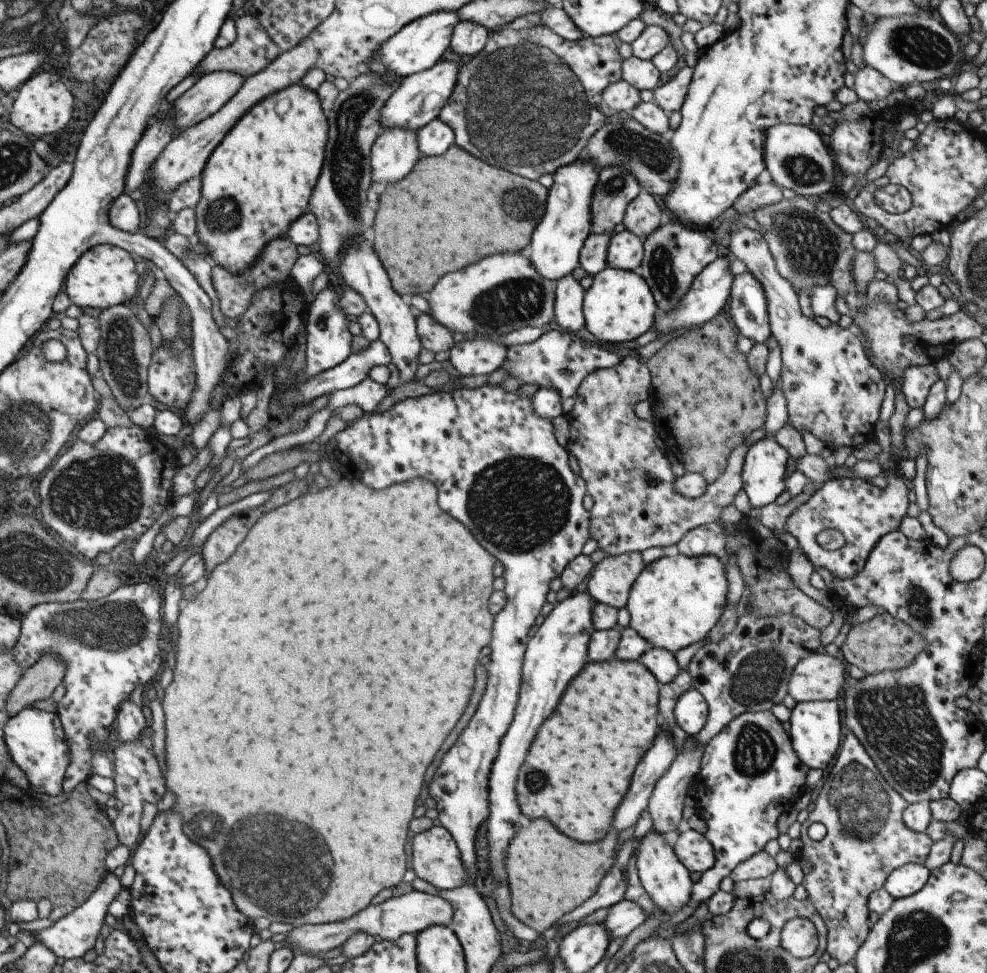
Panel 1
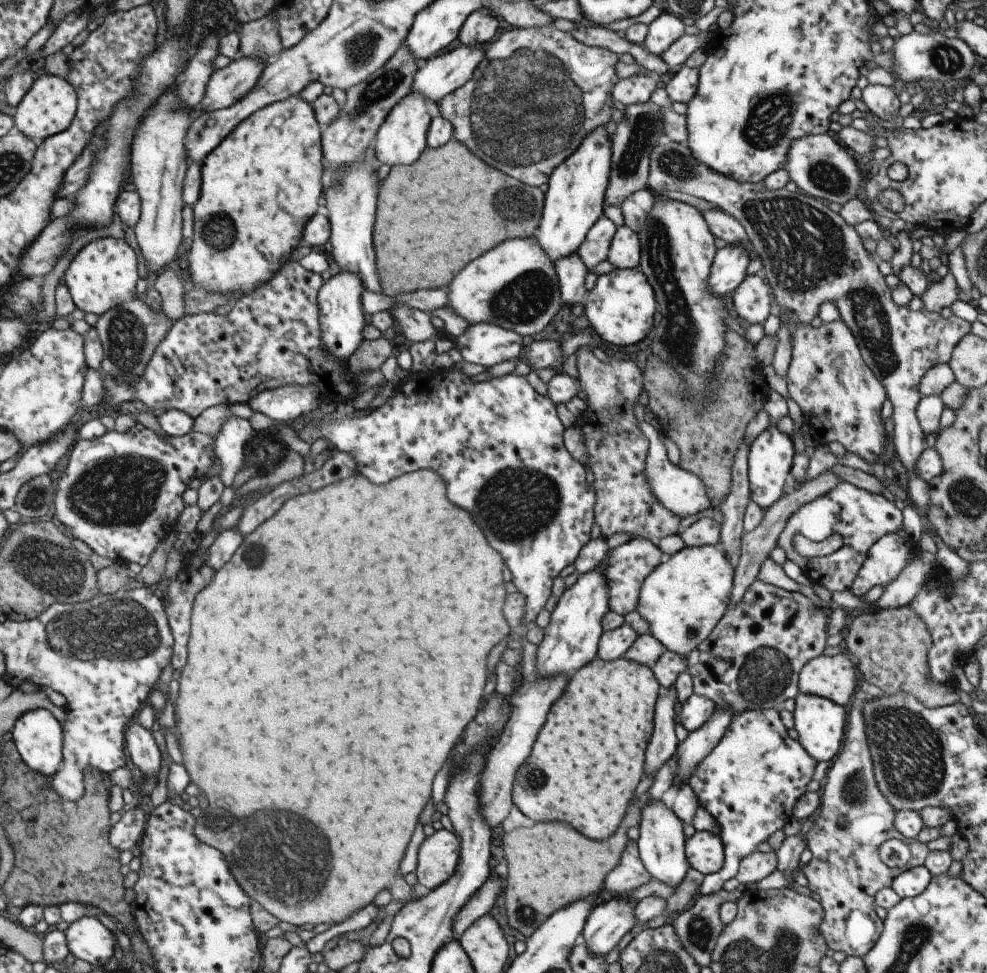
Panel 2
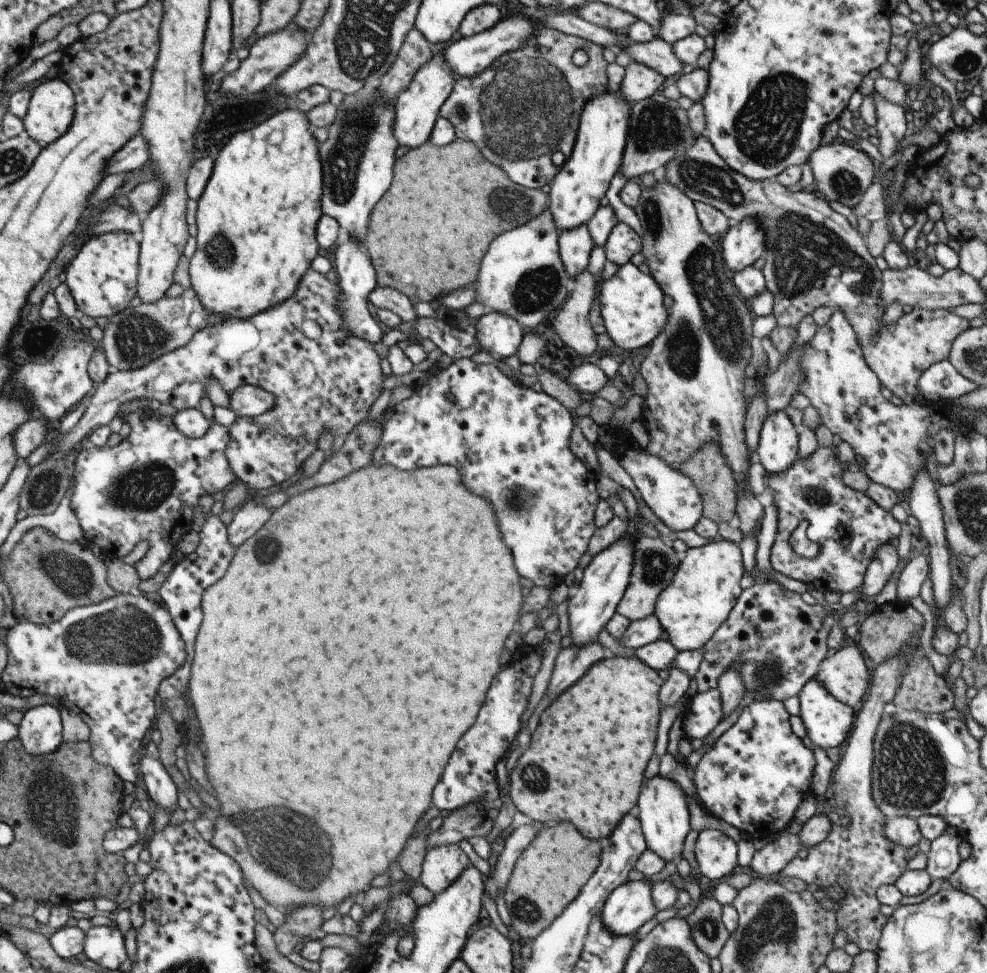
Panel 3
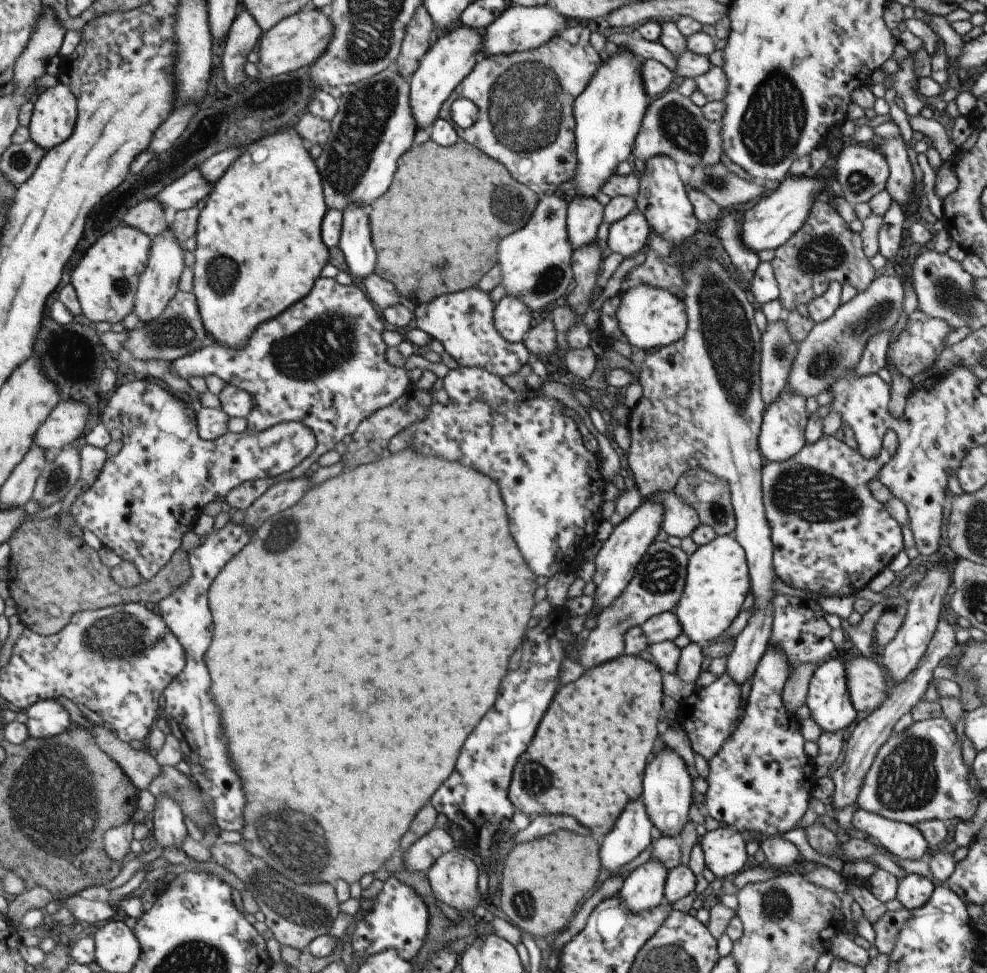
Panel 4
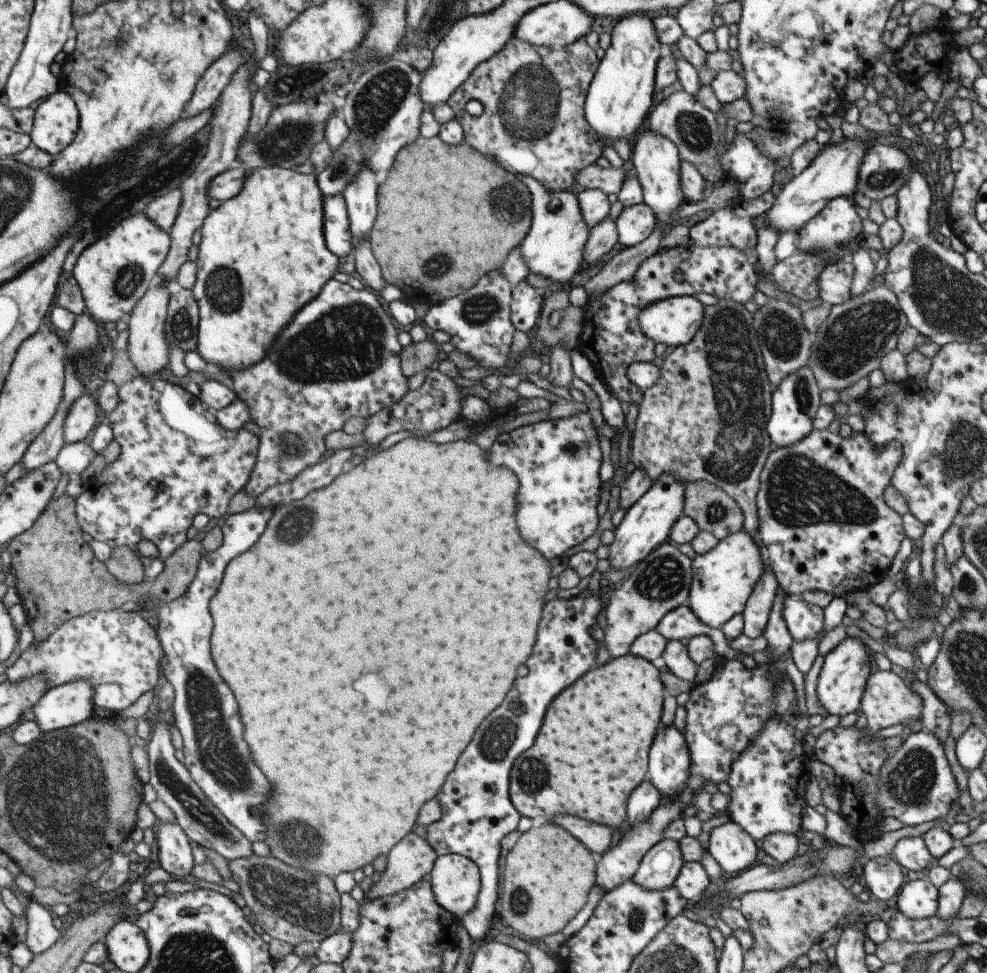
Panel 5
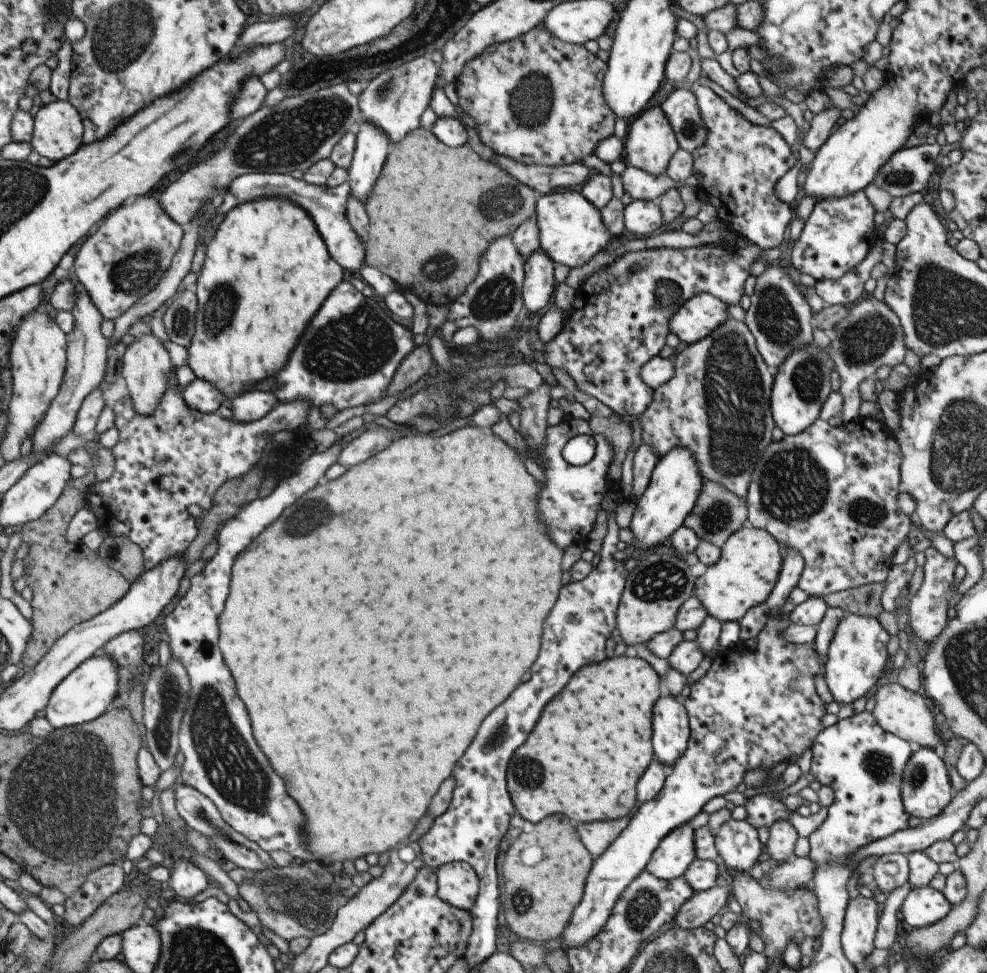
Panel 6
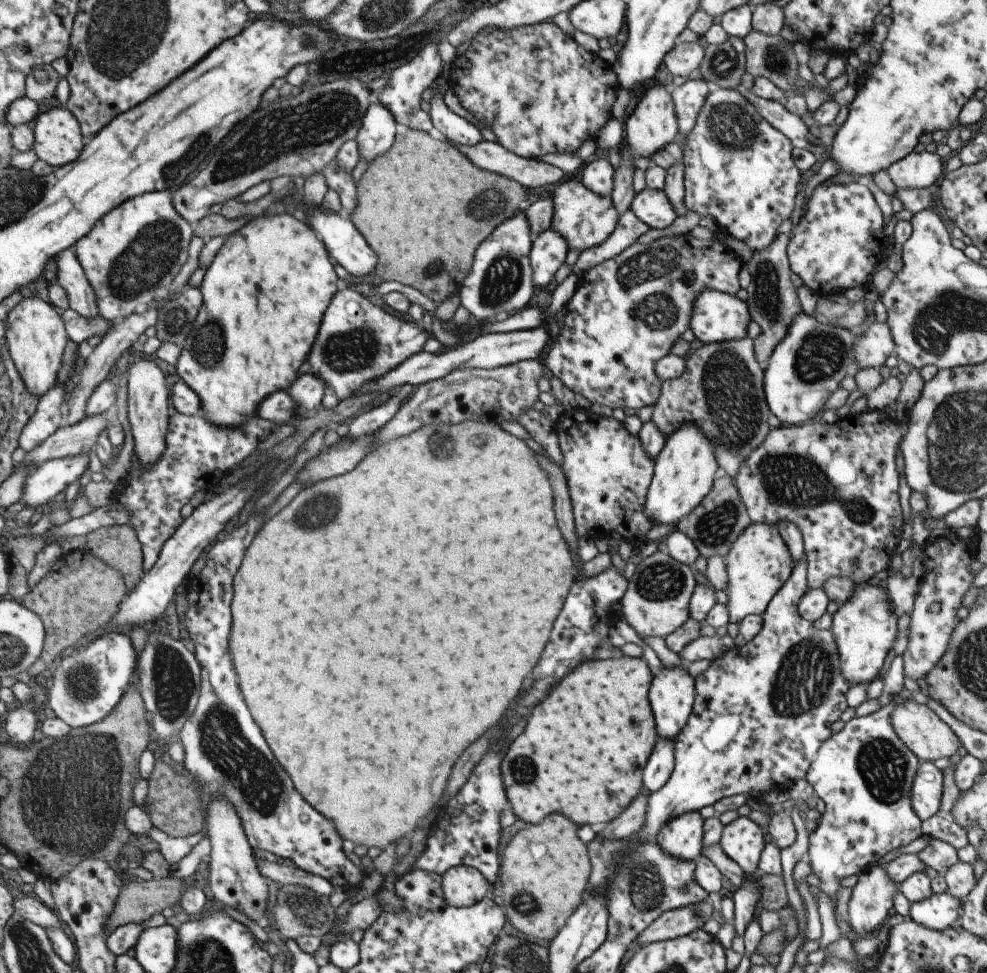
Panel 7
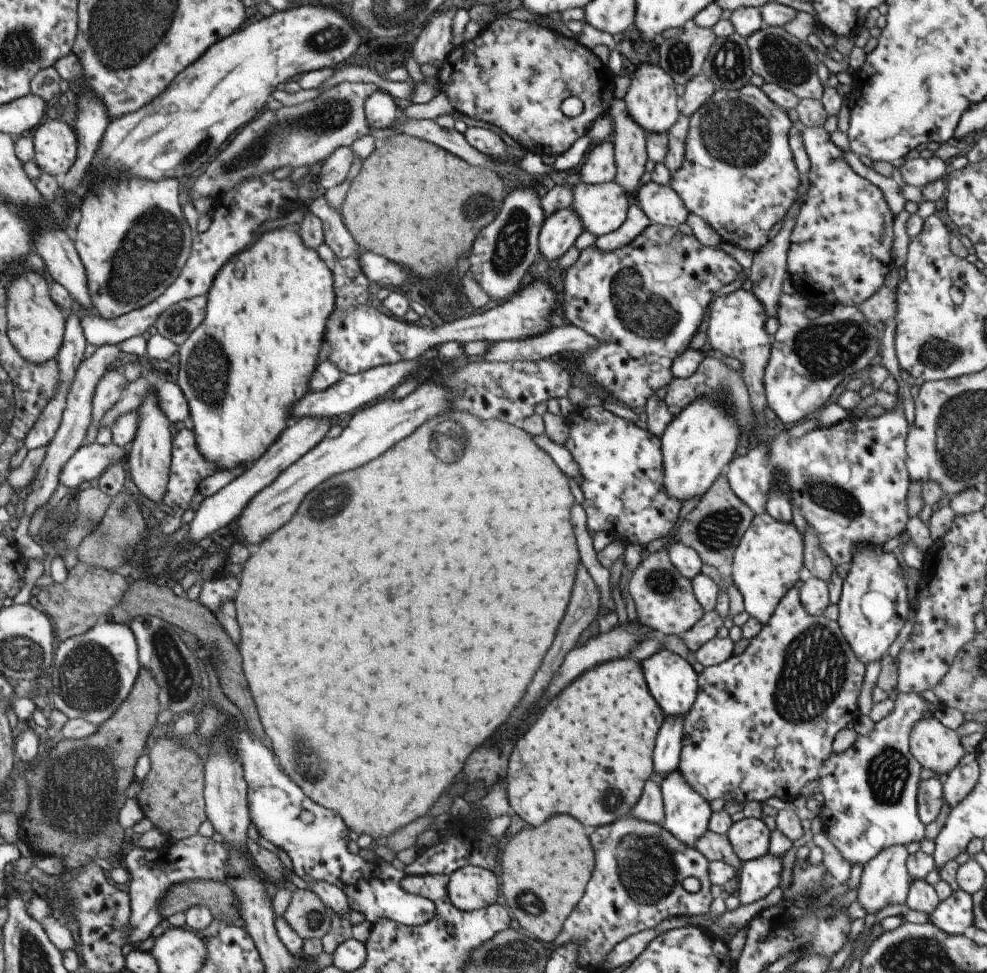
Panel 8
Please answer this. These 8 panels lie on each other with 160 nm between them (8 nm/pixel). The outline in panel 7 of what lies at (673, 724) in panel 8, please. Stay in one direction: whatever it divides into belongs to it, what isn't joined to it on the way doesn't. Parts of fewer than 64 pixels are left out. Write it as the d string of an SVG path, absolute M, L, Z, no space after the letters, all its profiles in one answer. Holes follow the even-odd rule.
M657 738L642 770L642 788L646 793L659 790L667 782L674 765L673 740Z

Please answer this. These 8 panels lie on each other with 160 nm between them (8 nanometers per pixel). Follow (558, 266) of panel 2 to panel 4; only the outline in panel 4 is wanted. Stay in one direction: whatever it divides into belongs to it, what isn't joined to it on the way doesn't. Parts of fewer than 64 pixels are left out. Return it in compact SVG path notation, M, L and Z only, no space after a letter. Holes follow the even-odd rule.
M577 195L569 198L567 203L566 231L573 250L595 241L595 232L602 222L604 207L589 195Z

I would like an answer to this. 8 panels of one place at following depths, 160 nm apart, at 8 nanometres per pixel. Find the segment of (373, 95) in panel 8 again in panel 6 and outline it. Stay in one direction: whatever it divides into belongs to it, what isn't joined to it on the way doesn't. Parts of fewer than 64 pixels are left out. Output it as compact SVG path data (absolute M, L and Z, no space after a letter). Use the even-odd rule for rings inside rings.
M361 121L354 135L354 151L347 170L349 195L364 203L379 176L390 140L371 121Z

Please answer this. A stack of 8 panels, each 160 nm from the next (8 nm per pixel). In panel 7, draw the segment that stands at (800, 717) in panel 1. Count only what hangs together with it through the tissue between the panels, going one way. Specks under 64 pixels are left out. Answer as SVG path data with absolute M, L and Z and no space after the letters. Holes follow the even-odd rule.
M880 578L867 580L867 582L863 583L854 583L851 596L846 601L843 601L843 604L840 604L838 609L832 614L830 629L834 636L840 669L844 679L851 683L852 686L861 682L869 682L869 680L873 680L877 676L879 677L879 669L896 638L897 617L898 612L894 610L889 600L887 589Z

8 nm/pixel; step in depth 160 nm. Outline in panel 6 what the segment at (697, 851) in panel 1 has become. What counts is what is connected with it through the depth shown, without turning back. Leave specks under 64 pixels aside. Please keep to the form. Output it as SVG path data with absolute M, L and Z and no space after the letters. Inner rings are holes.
M730 819L723 823L714 834L714 845L719 861L742 873L757 862L762 846L756 828L745 819Z

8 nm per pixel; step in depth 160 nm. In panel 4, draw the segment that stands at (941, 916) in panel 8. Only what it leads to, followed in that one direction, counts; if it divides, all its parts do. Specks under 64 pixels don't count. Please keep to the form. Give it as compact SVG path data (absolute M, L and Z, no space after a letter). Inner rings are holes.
M914 873L905 874L896 882L896 899L901 904L903 912L909 913L923 906L933 889L934 884L925 876Z

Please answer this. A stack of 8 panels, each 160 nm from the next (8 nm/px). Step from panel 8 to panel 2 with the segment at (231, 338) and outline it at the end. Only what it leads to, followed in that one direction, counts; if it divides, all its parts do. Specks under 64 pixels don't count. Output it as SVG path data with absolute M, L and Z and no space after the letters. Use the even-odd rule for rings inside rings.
M290 96L246 116L201 160L199 198L192 206L192 241L183 265L193 286L208 293L246 295L265 284L279 267L289 261L291 251L301 246L305 222L319 208L324 167L319 146L321 127L312 106L298 96Z

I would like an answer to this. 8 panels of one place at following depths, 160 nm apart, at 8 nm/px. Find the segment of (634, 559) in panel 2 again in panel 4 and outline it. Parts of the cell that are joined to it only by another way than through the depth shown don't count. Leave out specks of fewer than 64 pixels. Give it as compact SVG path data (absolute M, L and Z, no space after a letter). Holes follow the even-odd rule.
M654 540L641 556L635 572L627 586L615 600L611 601L595 617L595 626L590 630L585 644L573 653L574 660L588 669L613 660L624 652L624 634L631 627L639 627L648 618L671 611L683 592L688 557L679 547L672 547L665 541Z

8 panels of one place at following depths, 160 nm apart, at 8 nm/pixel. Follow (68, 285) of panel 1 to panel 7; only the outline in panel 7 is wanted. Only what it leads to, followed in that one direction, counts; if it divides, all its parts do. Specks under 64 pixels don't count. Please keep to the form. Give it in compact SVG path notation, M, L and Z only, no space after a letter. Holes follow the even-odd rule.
M171 190L147 192L129 198L107 212L99 222L93 223L93 232L83 235L75 246L74 255L82 266L86 279L94 292L98 314L105 320L116 322L131 313L140 313L153 301L155 290L169 288L173 278L187 260L187 246L193 234L193 225L181 218L173 208Z

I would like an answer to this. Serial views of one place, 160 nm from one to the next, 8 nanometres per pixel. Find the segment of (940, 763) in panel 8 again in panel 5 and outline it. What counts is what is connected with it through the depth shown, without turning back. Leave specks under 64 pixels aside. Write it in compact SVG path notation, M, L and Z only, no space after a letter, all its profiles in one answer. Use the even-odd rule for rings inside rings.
M898 670L871 673L866 680L859 708L865 716L866 729L870 733L879 732L893 724L903 724L906 732L915 729L922 714L922 700L911 691Z

